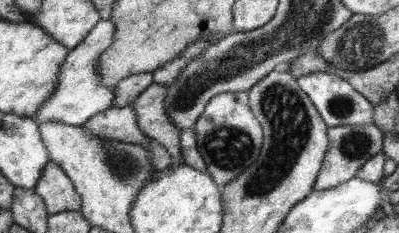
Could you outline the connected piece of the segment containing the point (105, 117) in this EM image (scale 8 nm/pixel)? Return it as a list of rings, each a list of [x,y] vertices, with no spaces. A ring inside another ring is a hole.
[[[131,106],[124,108],[111,108],[102,114],[94,114],[84,124],[92,135],[106,140],[133,143],[136,145],[145,144],[150,137],[144,135],[144,131],[139,129],[136,113]]]

